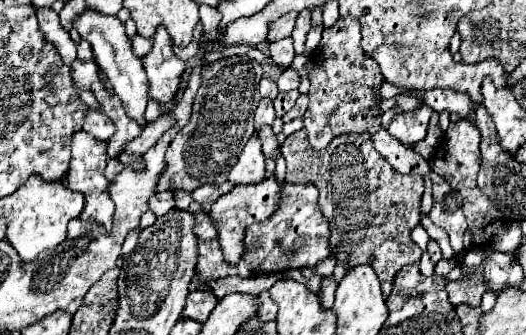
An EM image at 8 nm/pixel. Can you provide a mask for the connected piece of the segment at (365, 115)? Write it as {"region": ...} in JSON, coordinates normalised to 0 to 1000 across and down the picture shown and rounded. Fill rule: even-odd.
{"region":[[[644,51],[633,81],[622,81],[614,93],[614,110],[606,122],[603,158],[593,170],[595,203],[587,218],[587,325],[576,343],[580,385],[587,397],[587,427],[595,445],[614,445],[637,415],[637,403],[686,403],[698,397],[709,415],[709,439],[743,487],[743,499],[759,516],[785,516],[800,528],[819,522],[819,493],[800,463],[793,463],[785,445],[766,439],[755,427],[751,409],[736,397],[724,373],[724,325],[717,296],[721,260],[732,242],[728,218],[721,212],[721,194],[713,176],[690,164],[686,146],[686,93],[683,69],[675,57]]]}

